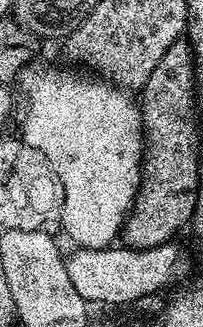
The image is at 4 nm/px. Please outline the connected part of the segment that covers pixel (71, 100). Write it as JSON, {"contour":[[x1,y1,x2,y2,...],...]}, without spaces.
{"contour":[[32,67,27,70,19,78,18,86,24,92,24,118,20,121,20,133,26,145,37,148,45,155,54,167,54,171,58,175,58,179,64,188,64,206,60,212,60,225,62,229,68,232,68,237,73,242,73,246,82,249,106,249,113,244,112,241,121,236,124,228,124,220,128,218,128,212,132,210,132,204,140,191,140,166,144,164,144,124,140,118,140,107,135,100,132,101,125,90,111,84,103,79,92,79,96,81,80,81,80,77,76,73,63,73,60,69,36,69]]}

